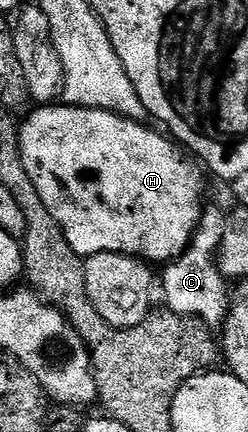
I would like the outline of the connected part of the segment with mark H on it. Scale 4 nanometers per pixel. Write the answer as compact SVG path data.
M44 104L36 109L38 110L34 111L19 127L22 164L26 168L30 180L34 180L34 188L38 188L38 196L42 196L42 204L46 204L50 216L54 216L54 220L60 225L60 230L72 251L81 256L101 254L102 252L133 254L134 257L143 258L149 264L157 264L156 262L167 264L172 259L180 257L180 253L187 248L188 241L192 239L192 233L200 225L202 207L206 202L204 178L200 175L201 167L191 157L184 158L185 151L171 137L165 136L163 133L160 135L158 131L143 126L145 123L135 118L124 118L121 114L114 112L67 104Z

